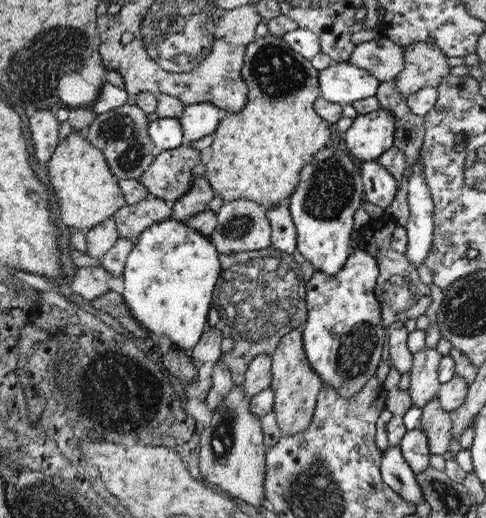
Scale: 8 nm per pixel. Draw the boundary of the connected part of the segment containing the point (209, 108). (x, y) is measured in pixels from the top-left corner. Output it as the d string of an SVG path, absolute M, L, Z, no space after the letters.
M200 102L184 106L178 119L183 130L183 144L215 132L224 110L210 102Z

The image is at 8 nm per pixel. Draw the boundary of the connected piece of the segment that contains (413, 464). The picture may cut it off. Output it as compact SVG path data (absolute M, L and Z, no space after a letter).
M420 428L406 430L398 447L401 449L402 457L407 461L408 469L414 475L423 472L425 468L431 466L428 463L430 452L427 437Z

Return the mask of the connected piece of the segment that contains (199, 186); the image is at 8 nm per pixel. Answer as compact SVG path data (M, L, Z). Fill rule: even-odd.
M199 164L193 168L193 176L190 178L190 187L173 203L171 217L185 222L190 216L201 212L207 207L208 202L214 197L214 190L209 181L203 176L203 166Z

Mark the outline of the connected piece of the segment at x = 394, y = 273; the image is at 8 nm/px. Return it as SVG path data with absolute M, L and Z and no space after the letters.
M371 219L358 229L356 246L367 251L377 261L378 275L374 284L374 295L380 306L380 321L384 328L392 322L405 322L409 318L417 319L427 310L431 302L429 285L419 281L416 268L411 266L407 257L390 247L390 238L396 229L393 222L380 223Z

